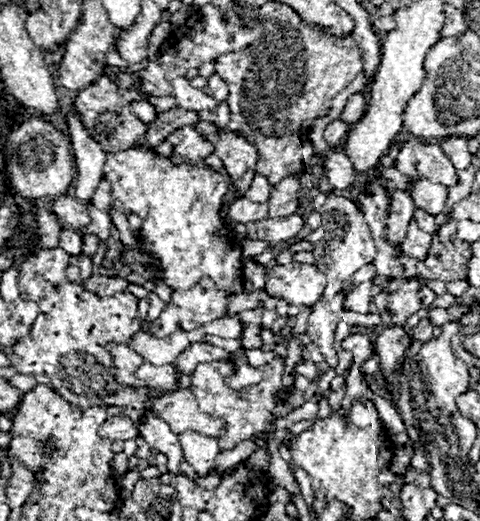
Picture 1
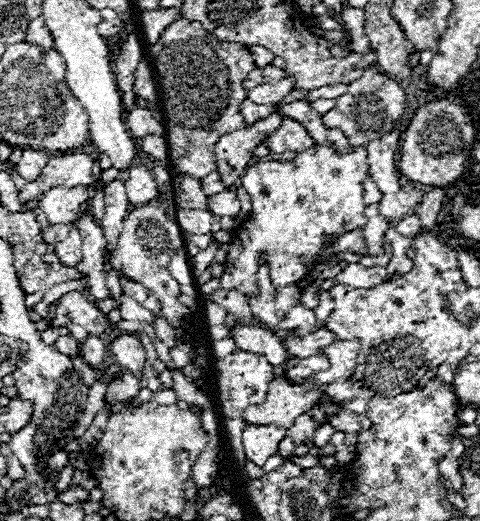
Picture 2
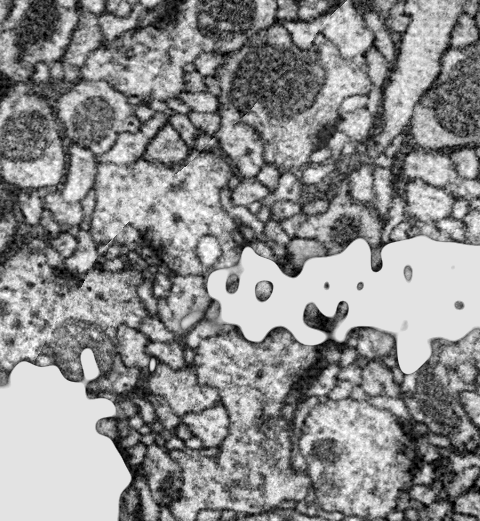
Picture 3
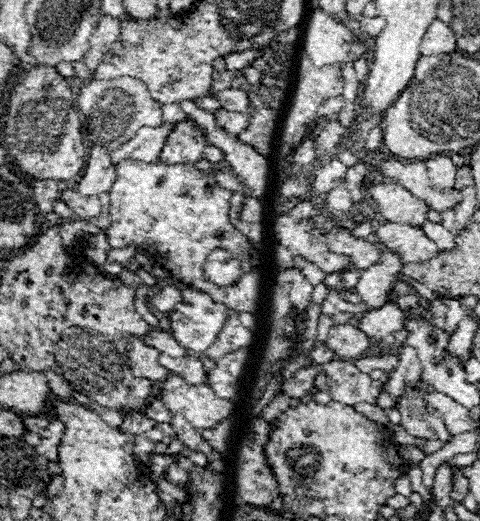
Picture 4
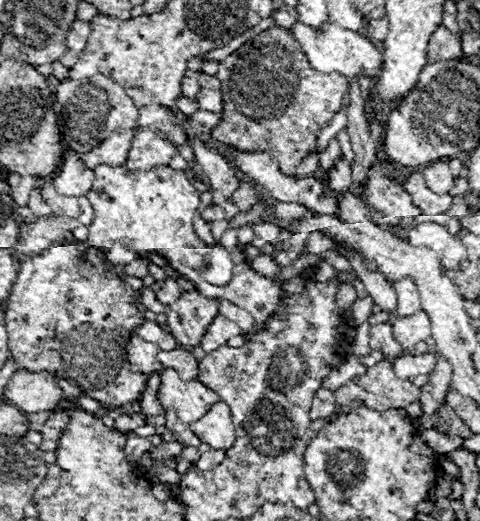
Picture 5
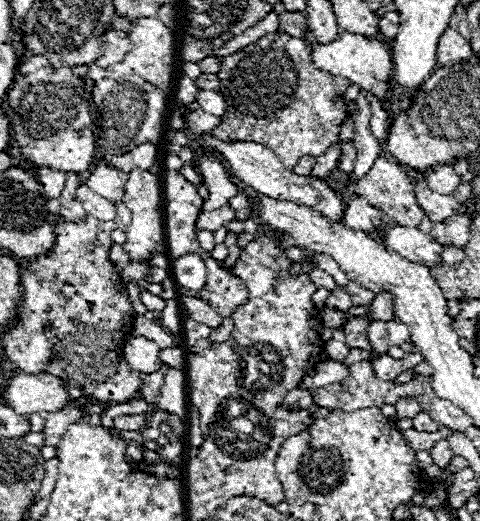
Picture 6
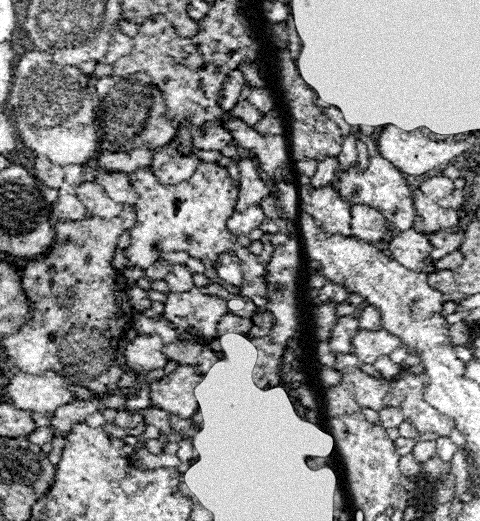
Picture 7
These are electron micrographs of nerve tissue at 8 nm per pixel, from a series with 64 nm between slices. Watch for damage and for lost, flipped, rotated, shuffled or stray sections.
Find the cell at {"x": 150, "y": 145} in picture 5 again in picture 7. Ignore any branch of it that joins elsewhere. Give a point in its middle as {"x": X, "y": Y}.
{"x": 169, "y": 167}

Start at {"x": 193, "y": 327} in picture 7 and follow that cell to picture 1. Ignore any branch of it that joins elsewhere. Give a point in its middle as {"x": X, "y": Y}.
{"x": 188, "y": 309}

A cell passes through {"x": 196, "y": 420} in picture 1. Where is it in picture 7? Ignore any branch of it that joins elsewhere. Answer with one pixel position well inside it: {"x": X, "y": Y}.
{"x": 179, "y": 394}

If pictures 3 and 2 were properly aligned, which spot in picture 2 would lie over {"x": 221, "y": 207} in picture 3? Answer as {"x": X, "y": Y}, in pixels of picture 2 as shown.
{"x": 252, "y": 220}

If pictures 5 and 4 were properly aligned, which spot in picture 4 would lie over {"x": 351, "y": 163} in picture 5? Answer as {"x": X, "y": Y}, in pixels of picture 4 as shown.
{"x": 346, "y": 158}

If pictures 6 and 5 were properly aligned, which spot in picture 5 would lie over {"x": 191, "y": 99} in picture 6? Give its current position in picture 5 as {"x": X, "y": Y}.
{"x": 196, "y": 99}

